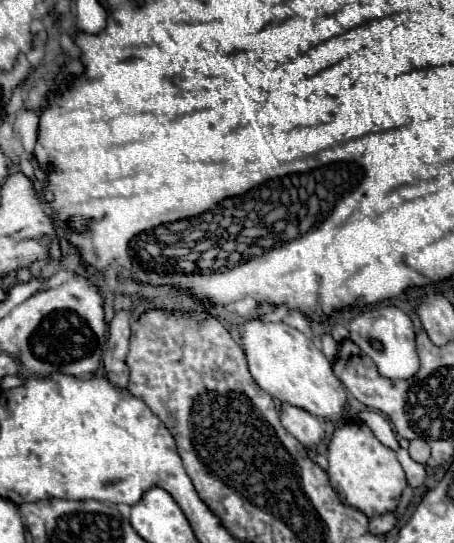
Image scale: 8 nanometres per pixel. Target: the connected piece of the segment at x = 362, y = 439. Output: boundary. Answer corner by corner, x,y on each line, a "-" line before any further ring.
346,421
332,433
328,443
328,477
340,501
360,509
368,517
394,511
402,497
402,489
406,487
406,475
396,453
382,445
362,421

